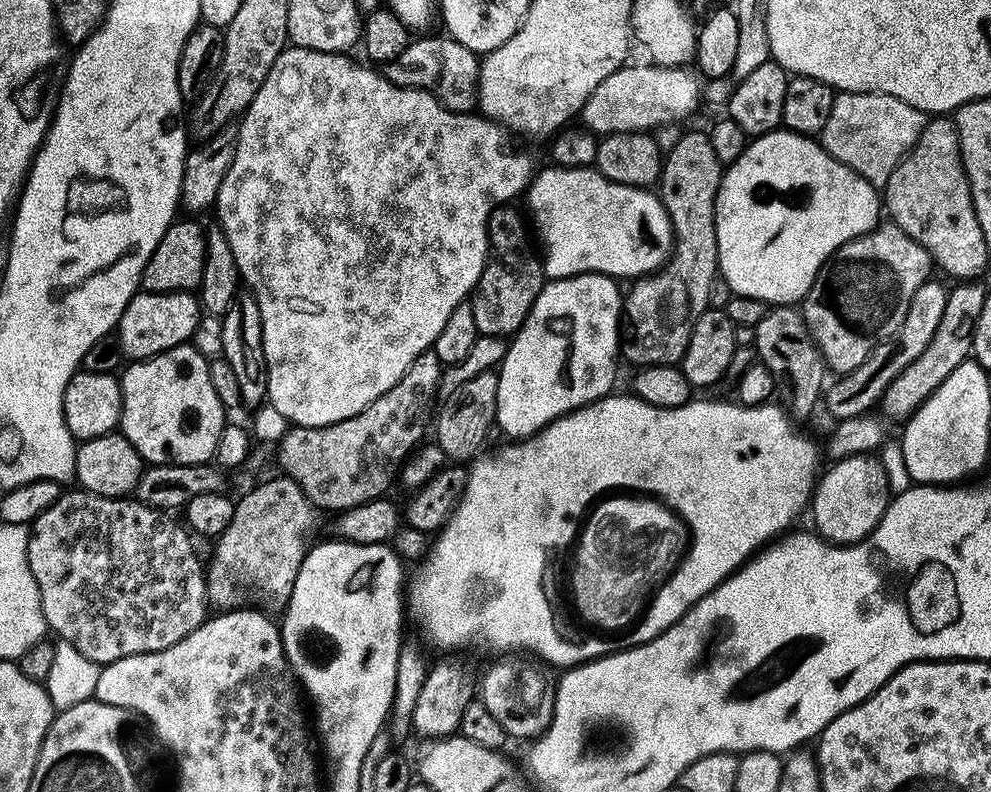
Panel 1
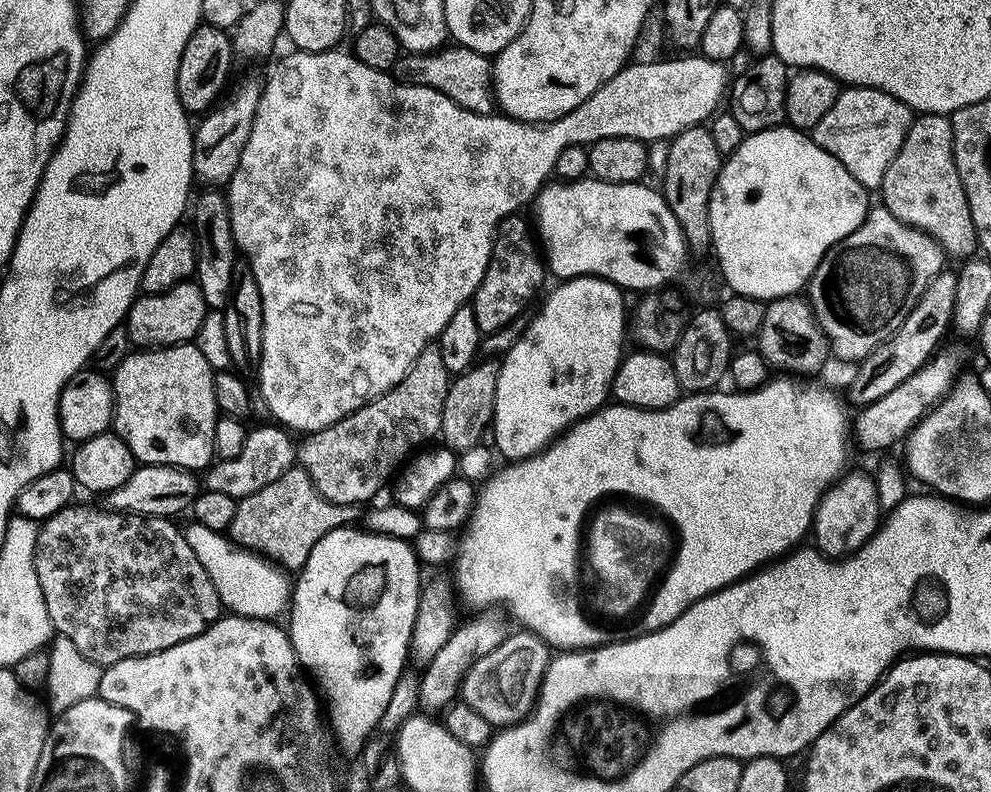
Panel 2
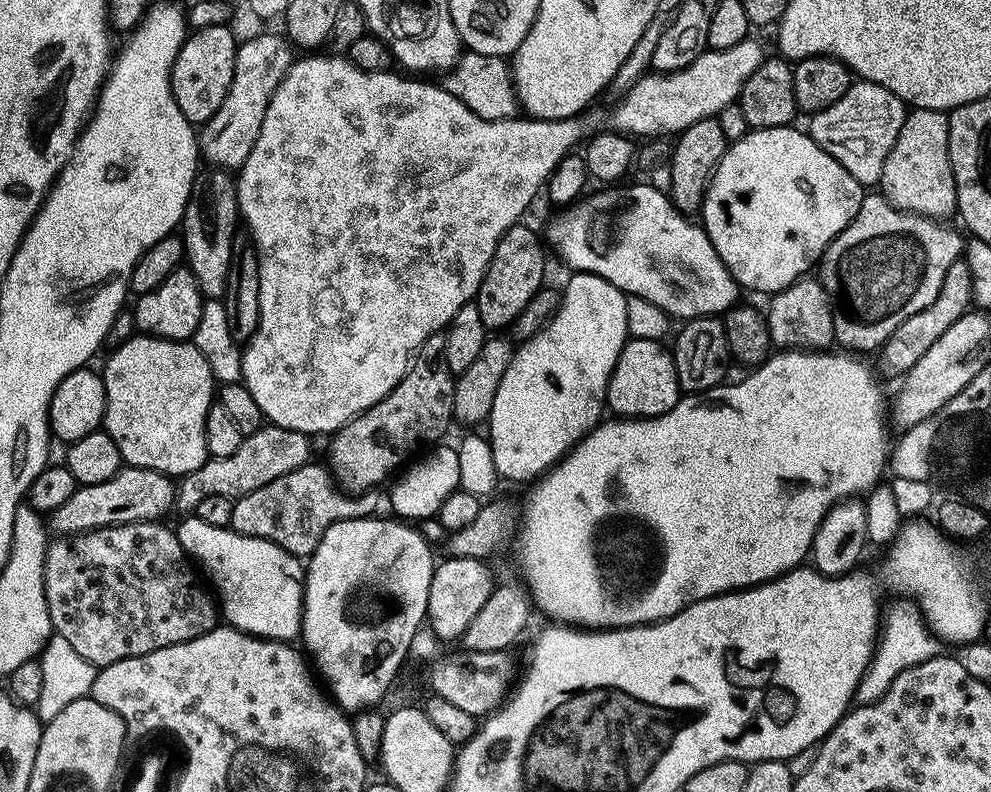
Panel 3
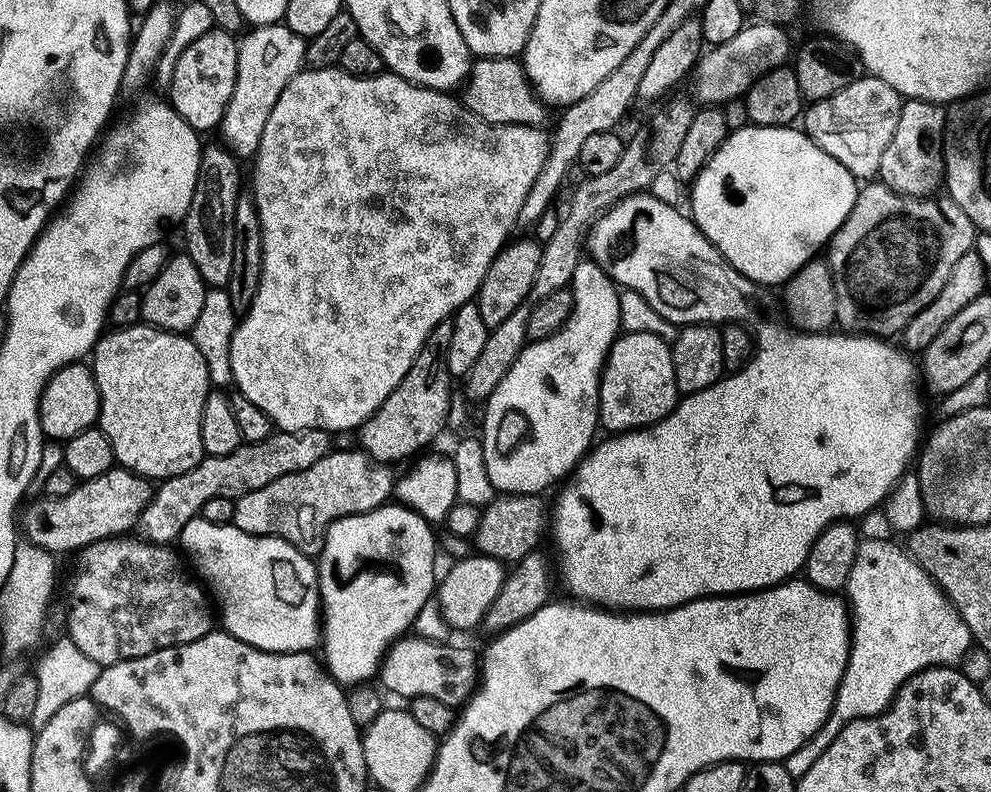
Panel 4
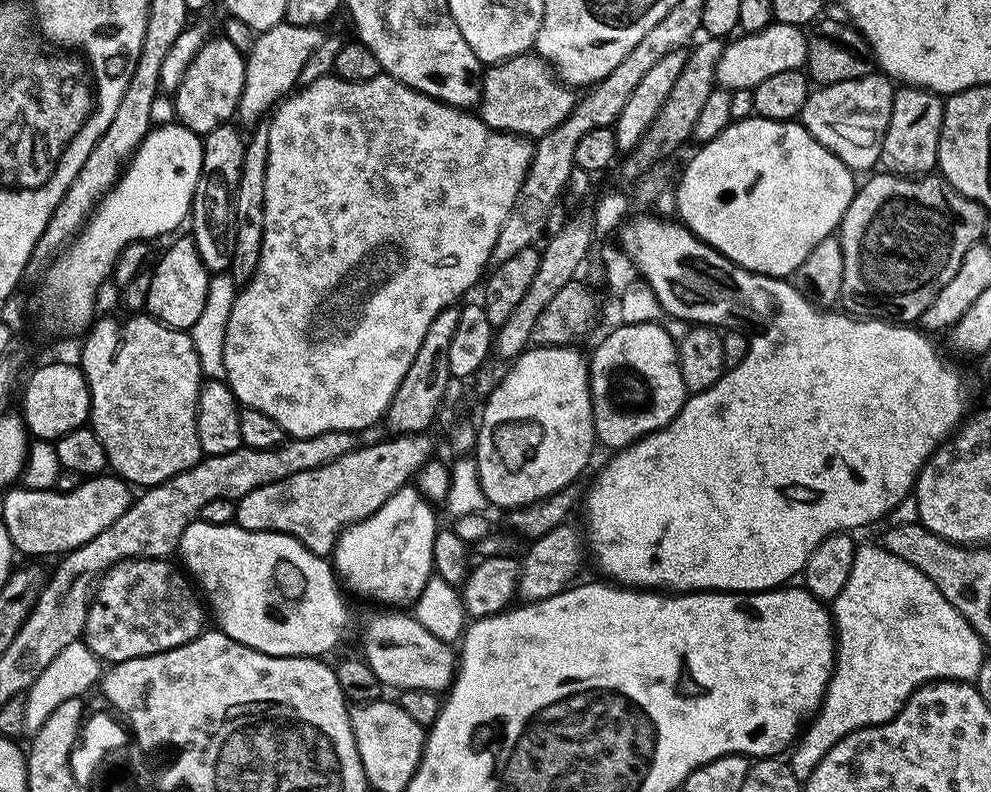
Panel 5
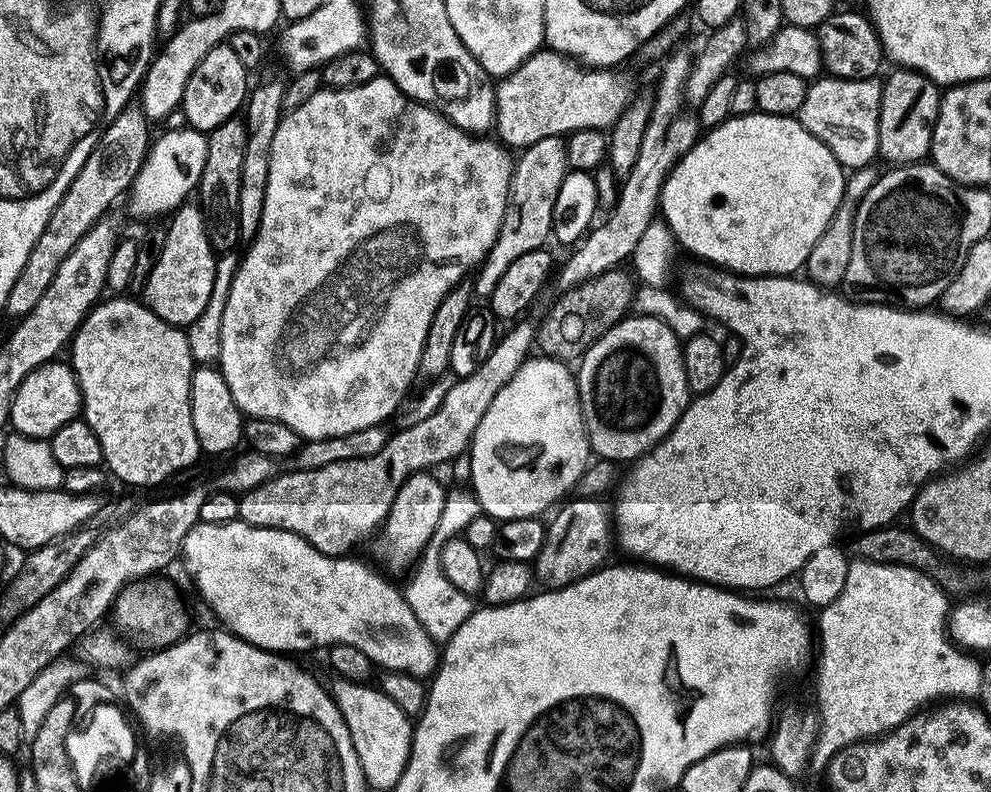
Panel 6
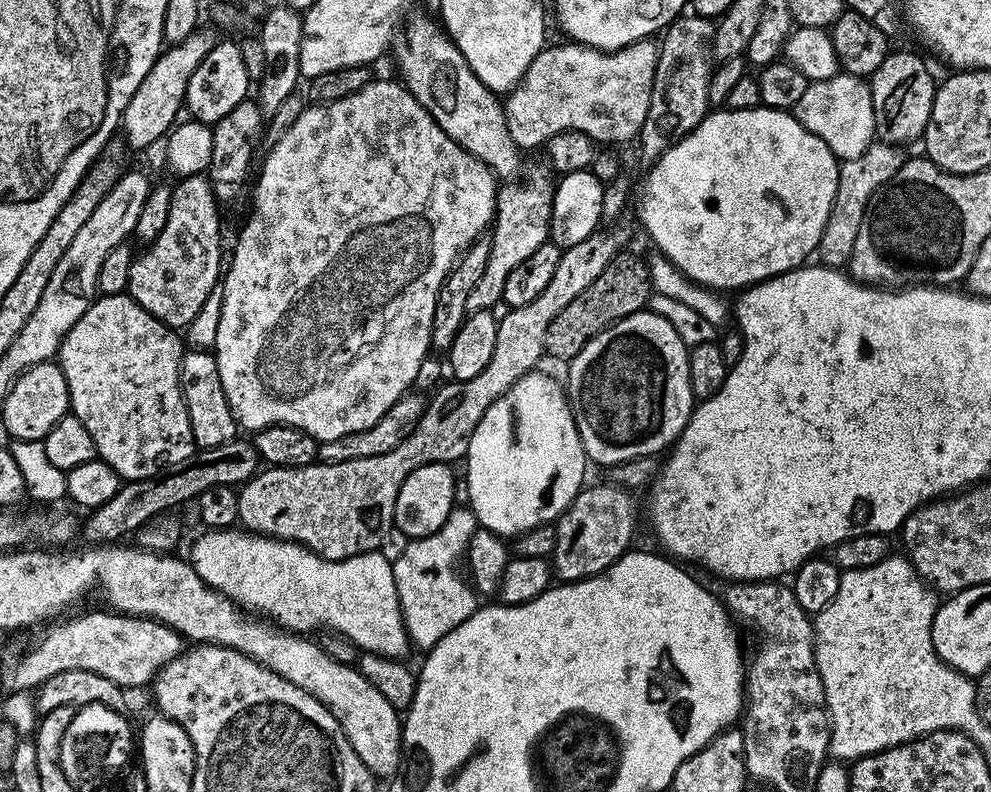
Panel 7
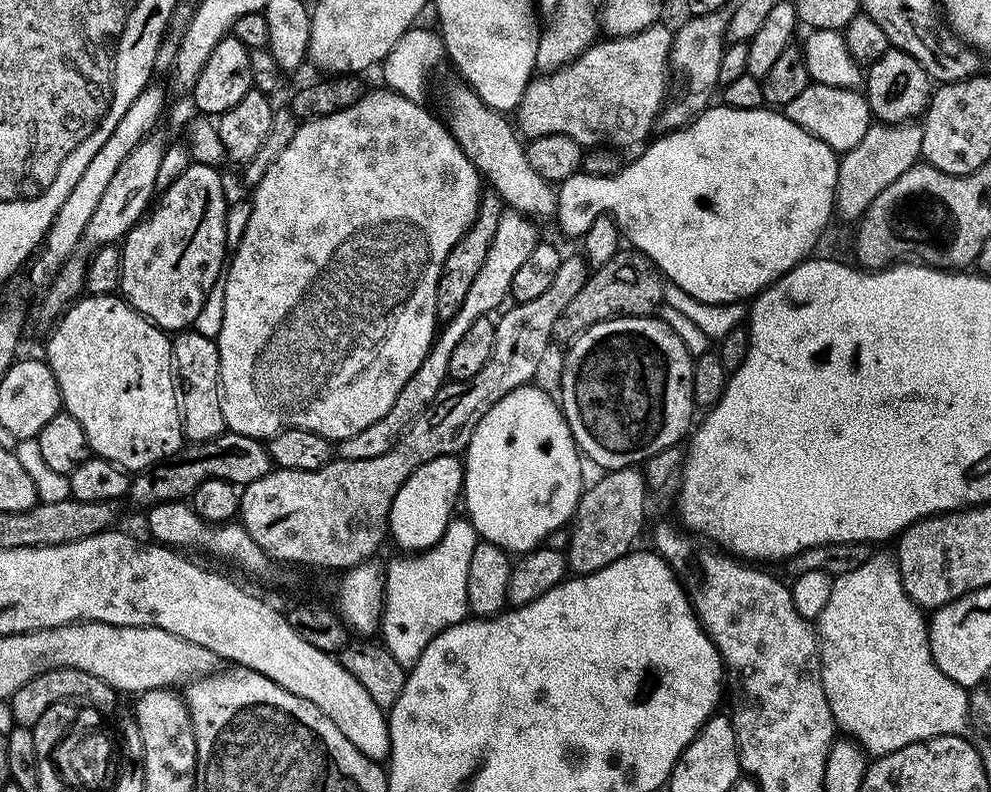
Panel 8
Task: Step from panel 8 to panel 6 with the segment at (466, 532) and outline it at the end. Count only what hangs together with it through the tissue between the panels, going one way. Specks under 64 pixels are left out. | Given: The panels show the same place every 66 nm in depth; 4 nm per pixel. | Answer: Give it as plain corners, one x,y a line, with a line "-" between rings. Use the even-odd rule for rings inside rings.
466,488
465,490
449,489
445,493
439,524
435,527
430,542
417,557
409,573
411,576
408,586
404,588
407,604
414,610
415,617
418,618
423,629
430,634
432,640
440,644
452,637
457,632
458,626
474,611
473,599
460,592
444,576
444,570
441,569
440,564
441,550
452,538
463,535
466,526
481,514
481,504
474,492

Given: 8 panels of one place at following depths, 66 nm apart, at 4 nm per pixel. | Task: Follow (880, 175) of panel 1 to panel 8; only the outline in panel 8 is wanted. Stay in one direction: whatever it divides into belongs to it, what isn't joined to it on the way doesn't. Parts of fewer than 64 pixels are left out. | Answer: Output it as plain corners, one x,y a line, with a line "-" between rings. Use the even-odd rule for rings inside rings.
809,82
806,90
802,90
802,94
792,99
782,111
790,118
790,122
802,126
802,130
814,134
814,138
826,142
826,146
830,146
837,154
849,152
851,148
858,146
874,120
863,91
815,82

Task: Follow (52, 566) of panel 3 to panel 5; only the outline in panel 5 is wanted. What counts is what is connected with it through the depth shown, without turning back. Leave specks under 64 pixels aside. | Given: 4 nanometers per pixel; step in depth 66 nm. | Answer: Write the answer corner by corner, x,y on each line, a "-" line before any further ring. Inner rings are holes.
129,558
120,561
104,573
102,583
98,588
98,602
93,603
88,610
82,637
84,644
101,662
113,665
126,662
130,658
153,656
159,652
182,646
198,638
200,633
205,631
205,605
200,596
196,597
197,589
191,584
192,589
184,581
185,573
179,568
180,573
171,564
172,562
168,558

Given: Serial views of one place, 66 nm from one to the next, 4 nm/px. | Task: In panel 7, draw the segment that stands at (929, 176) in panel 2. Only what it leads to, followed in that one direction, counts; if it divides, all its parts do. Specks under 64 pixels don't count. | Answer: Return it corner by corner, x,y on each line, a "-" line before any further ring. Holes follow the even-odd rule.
889,51
886,62
870,78
874,98
874,122
876,140
885,144
905,146
923,137
930,122
930,110
934,106
937,77
928,73
928,64
912,52

